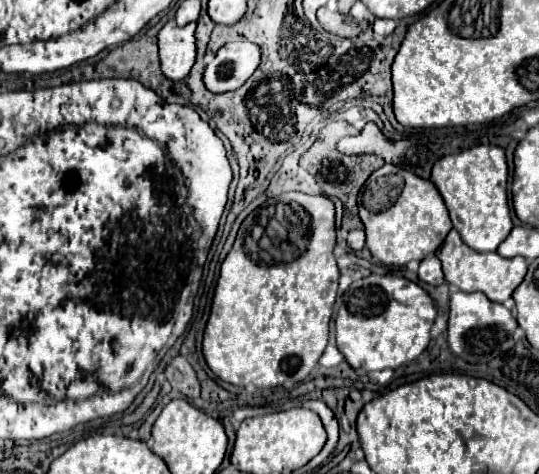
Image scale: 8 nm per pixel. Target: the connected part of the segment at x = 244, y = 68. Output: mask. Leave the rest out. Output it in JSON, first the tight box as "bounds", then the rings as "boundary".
{"bounds":[204,45,258,93],"boundary":[[[224,45],[218,49],[214,61],[204,69],[204,85],[214,93],[236,91],[258,67],[258,47]]]}

